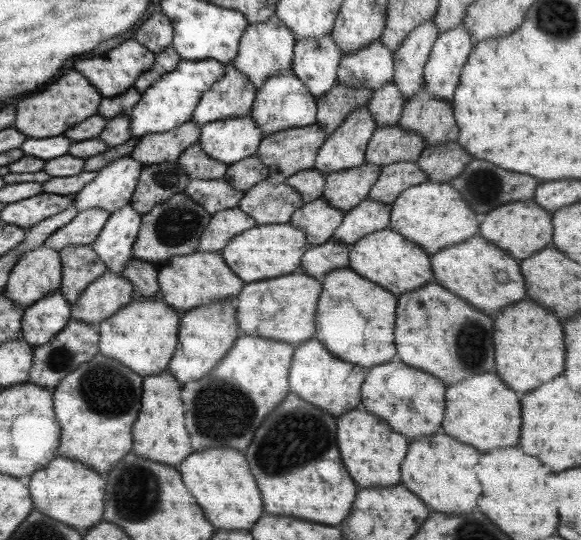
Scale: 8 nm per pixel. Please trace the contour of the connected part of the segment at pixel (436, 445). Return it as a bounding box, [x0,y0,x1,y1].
[401,430,481,513]

